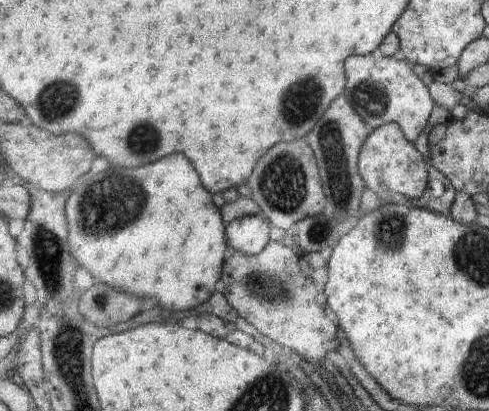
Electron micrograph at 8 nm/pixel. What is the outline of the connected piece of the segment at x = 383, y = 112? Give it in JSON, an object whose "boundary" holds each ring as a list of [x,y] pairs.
{"boundary":[[[352,55],[346,59],[345,70],[348,77],[345,95],[371,130],[388,123],[398,123],[412,143],[421,144],[428,127],[432,127],[432,109],[436,103],[430,97],[428,83],[414,73],[410,62],[400,56]]]}

